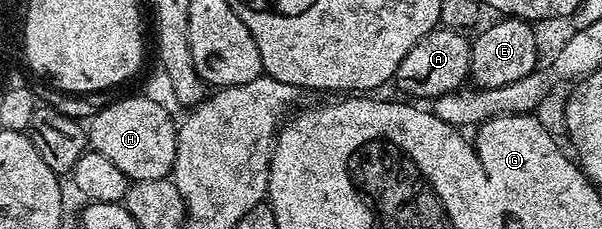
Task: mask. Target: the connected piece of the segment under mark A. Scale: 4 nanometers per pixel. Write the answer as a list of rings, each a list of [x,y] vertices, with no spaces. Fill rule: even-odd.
[[[449,27],[432,30],[416,43],[416,47],[412,47],[412,51],[408,51],[408,55],[404,55],[404,59],[400,59],[393,84],[398,85],[399,91],[407,93],[410,99],[433,99],[462,88],[470,77],[470,43],[471,38],[465,32]]]

